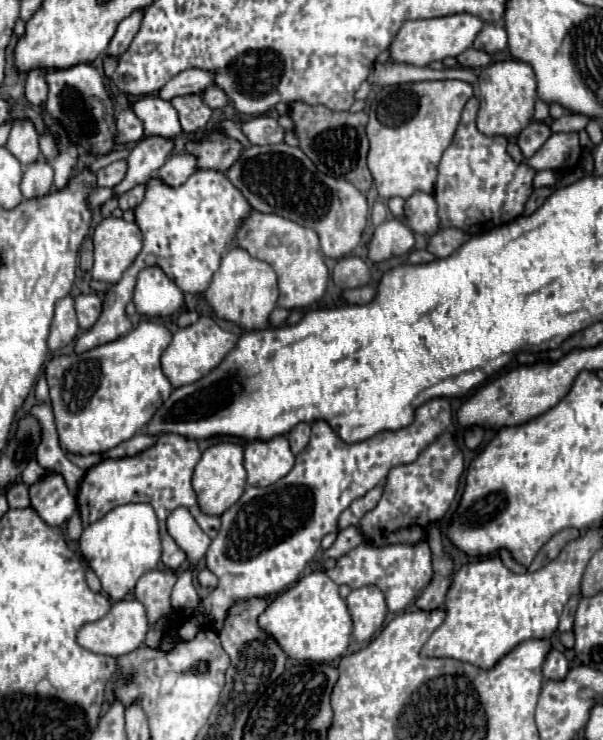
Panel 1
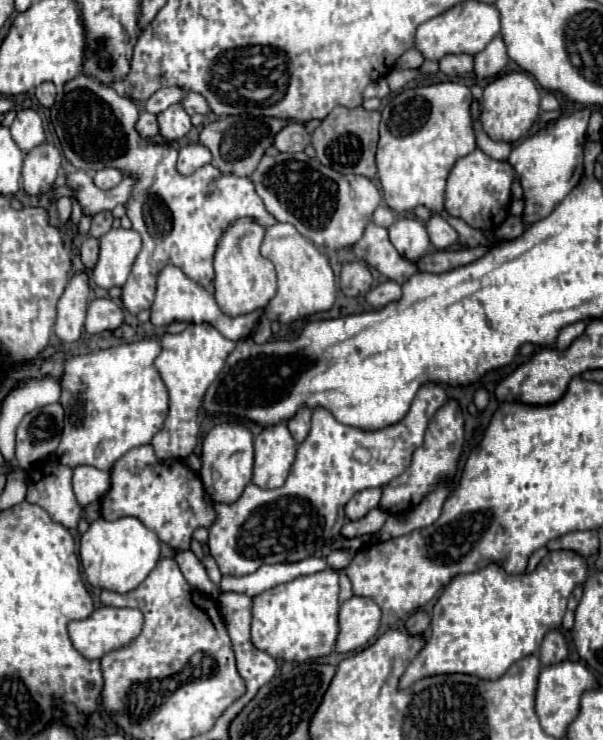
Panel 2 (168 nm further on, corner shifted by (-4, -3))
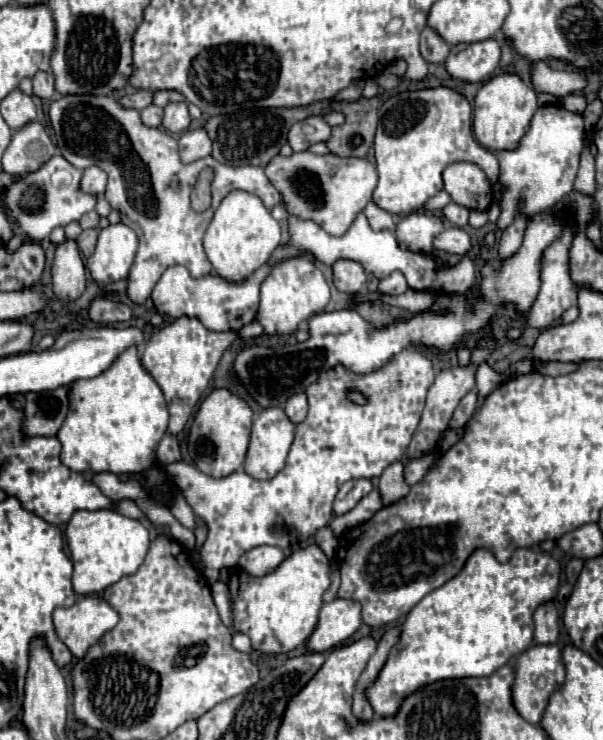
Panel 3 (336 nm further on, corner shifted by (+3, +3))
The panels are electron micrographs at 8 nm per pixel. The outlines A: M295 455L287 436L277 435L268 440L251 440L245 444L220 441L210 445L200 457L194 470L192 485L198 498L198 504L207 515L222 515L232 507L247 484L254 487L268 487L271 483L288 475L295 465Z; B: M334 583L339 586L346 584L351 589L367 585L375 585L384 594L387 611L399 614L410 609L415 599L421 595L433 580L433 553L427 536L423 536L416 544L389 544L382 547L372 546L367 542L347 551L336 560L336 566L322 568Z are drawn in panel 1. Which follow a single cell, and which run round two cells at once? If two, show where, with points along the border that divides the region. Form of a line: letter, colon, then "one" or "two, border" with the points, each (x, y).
A: two, border (244, 447), (243, 462), (247, 483)
B: one

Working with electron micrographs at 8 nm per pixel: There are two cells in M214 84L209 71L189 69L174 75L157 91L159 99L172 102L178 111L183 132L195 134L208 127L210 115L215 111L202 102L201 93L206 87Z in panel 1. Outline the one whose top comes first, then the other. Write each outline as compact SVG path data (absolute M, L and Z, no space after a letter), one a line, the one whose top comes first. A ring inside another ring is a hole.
M189 69L174 75L167 83L157 91L159 99L172 102L172 99L186 95L201 94L206 87L214 84L209 71Z
M201 94L174 98L172 105L178 111L183 132L187 134L195 134L208 127L206 123L210 115L215 115L215 111L202 102Z

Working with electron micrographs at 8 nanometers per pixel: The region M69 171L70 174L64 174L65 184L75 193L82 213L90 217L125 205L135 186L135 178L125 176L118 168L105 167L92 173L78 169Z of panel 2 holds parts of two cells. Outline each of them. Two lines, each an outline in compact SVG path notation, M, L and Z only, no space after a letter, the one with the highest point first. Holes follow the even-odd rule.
M105 167L101 170L92 172L94 185L102 190L110 190L119 184L124 178L124 173L122 173L118 168Z
M83 170L66 172L65 184L75 193L82 213L90 217L98 212L112 211L115 206L125 205L132 195L135 186L135 178L125 176L122 181L110 190L102 190L94 185L93 175Z

